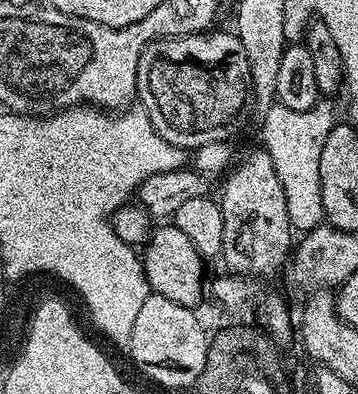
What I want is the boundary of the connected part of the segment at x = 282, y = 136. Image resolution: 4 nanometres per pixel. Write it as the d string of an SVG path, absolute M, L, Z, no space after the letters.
M317 103L307 112L293 112L287 108L275 106L268 111L266 120L260 124L262 140L266 143L265 155L269 156L272 166L276 166L276 178L280 178L280 186L284 188L290 226L298 234L311 232L324 220L320 194L320 150L324 150L324 138L328 138L328 134L336 123L333 110L325 103Z

